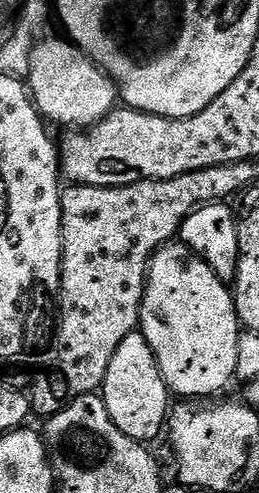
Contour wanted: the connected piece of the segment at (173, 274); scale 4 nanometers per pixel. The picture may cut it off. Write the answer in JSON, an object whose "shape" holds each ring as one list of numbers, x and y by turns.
{"shape":[[180,241,166,243,149,260,139,330,147,337,147,345,151,345,155,353,163,381,174,396,186,395,189,399,201,399,204,395,217,397,229,382,234,382,235,356,239,354,239,337,243,328,237,318,232,290,222,279,215,277,207,261,203,261]]}

